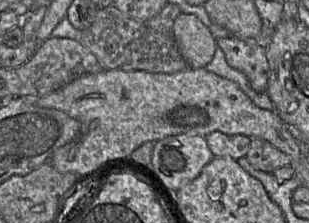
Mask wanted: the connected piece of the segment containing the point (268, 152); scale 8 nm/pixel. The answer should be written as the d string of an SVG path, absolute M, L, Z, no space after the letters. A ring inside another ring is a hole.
M250 137L250 149L247 159L257 170L273 173L276 169L291 164L290 157L267 140Z

